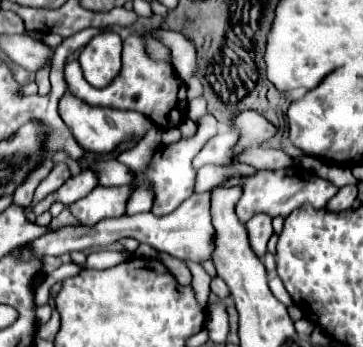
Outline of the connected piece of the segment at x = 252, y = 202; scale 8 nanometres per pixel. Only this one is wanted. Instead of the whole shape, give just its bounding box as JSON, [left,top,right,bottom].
[228,167,338,223]

